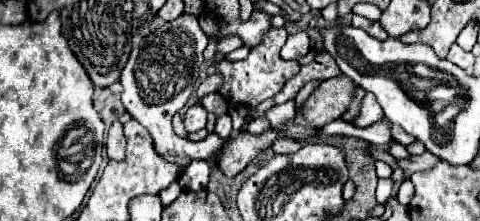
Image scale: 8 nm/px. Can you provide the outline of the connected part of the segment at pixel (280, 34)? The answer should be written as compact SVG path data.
M274 28L266 34L266 38L262 40L260 46L250 50L246 60L240 60L240 62L222 60L218 64L212 64L208 68L208 74L212 74L212 72L222 72L224 74L224 84L220 88L220 94L228 102L242 102L246 106L258 106L260 102L278 94L278 90L282 90L282 86L290 78L294 78L294 74L298 74L298 70L300 70L298 62L290 62L290 60L284 60L280 56L280 48L284 46L286 38L288 38L288 32L284 28Z

